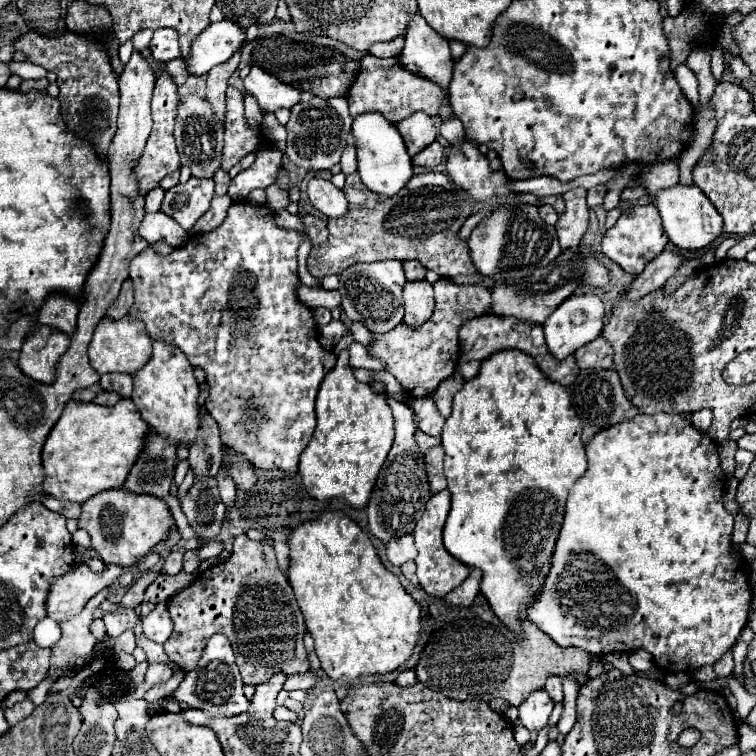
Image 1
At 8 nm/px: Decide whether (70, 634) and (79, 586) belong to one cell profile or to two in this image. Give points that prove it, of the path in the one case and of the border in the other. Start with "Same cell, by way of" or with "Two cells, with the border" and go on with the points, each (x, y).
Two cells, with the border (59, 623), (80, 614), (90, 598), (93, 598), (102, 590), (109, 589)

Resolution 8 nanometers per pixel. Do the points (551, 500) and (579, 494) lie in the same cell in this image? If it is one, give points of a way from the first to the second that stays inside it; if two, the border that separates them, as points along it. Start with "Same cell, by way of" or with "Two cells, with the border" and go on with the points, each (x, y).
Two cells, with the border (544, 580), (550, 569), (552, 554), (555, 551), (555, 543), (564, 519), (569, 489), (587, 470), (586, 442)

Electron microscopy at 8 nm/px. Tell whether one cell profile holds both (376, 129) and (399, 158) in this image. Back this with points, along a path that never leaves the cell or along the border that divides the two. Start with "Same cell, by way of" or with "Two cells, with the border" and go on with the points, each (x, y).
Same cell, by way of (391, 144)

